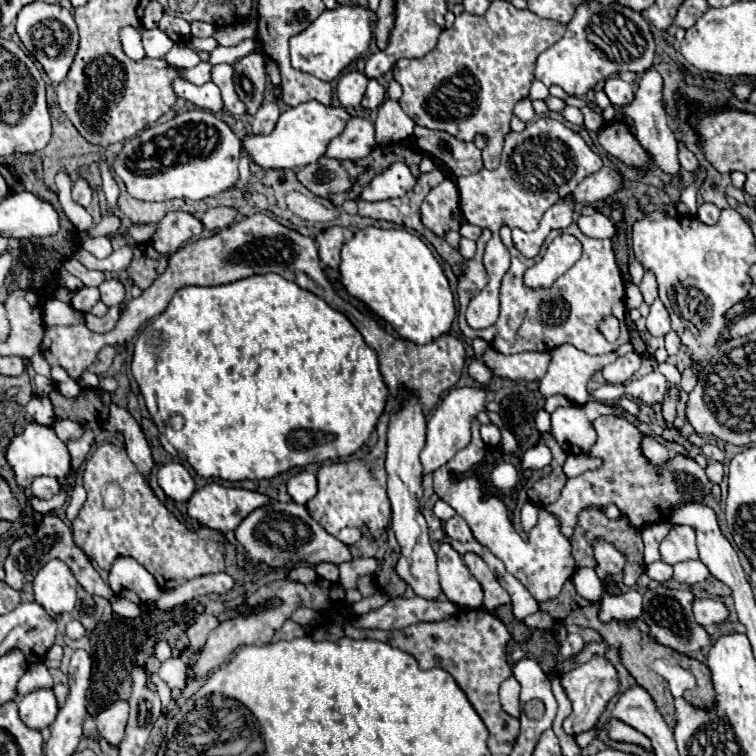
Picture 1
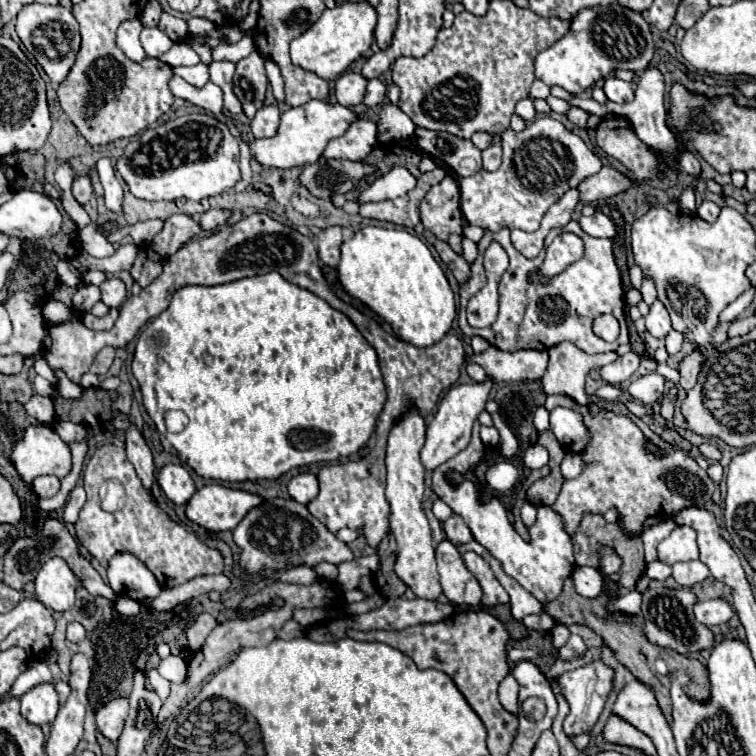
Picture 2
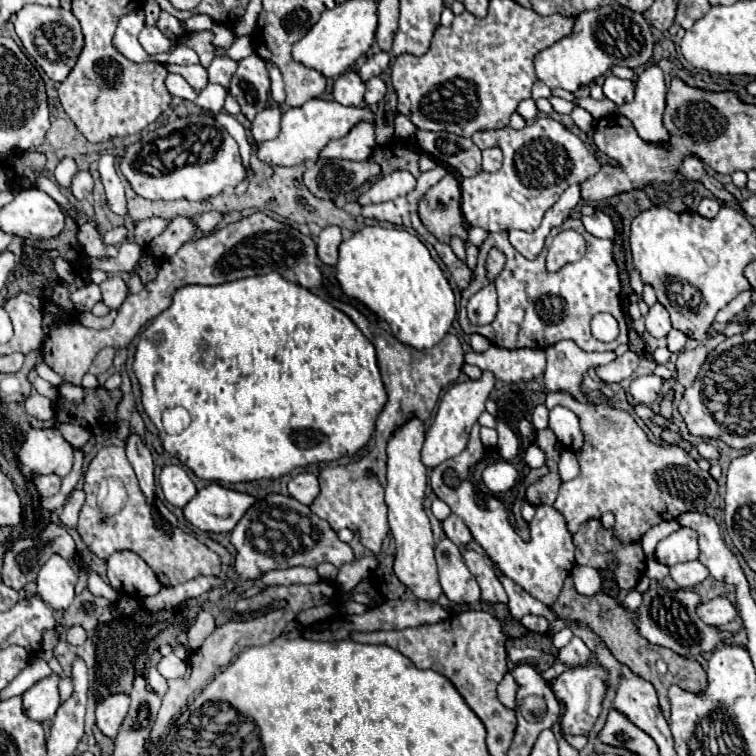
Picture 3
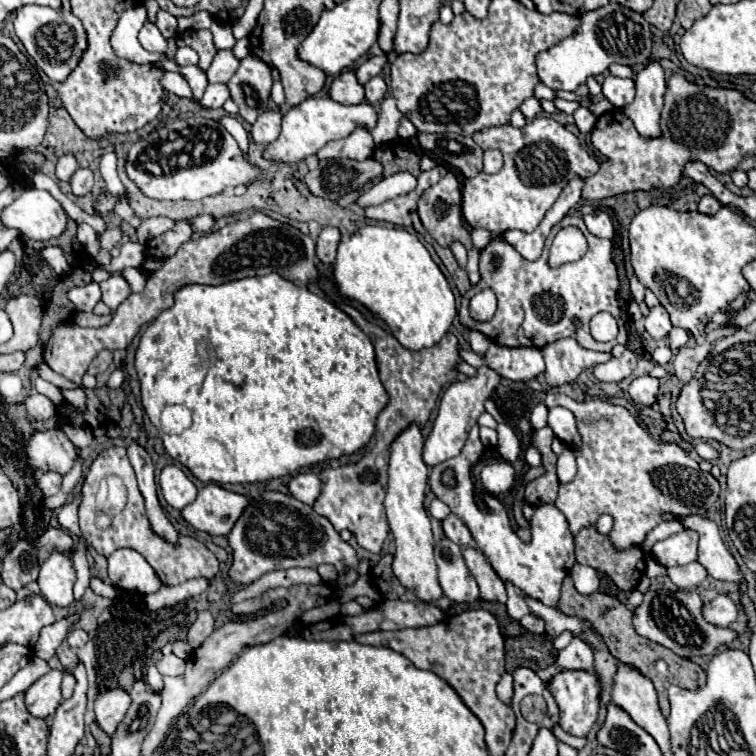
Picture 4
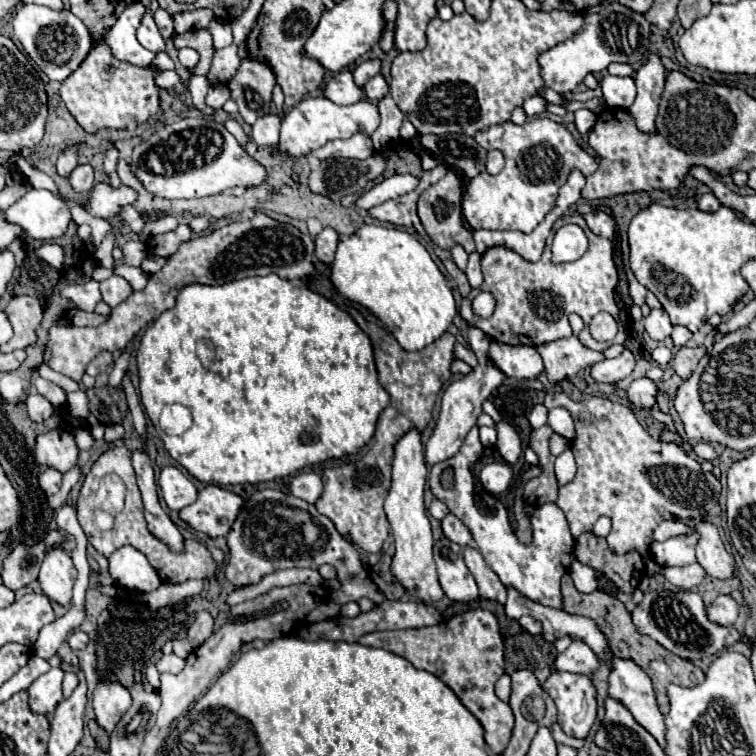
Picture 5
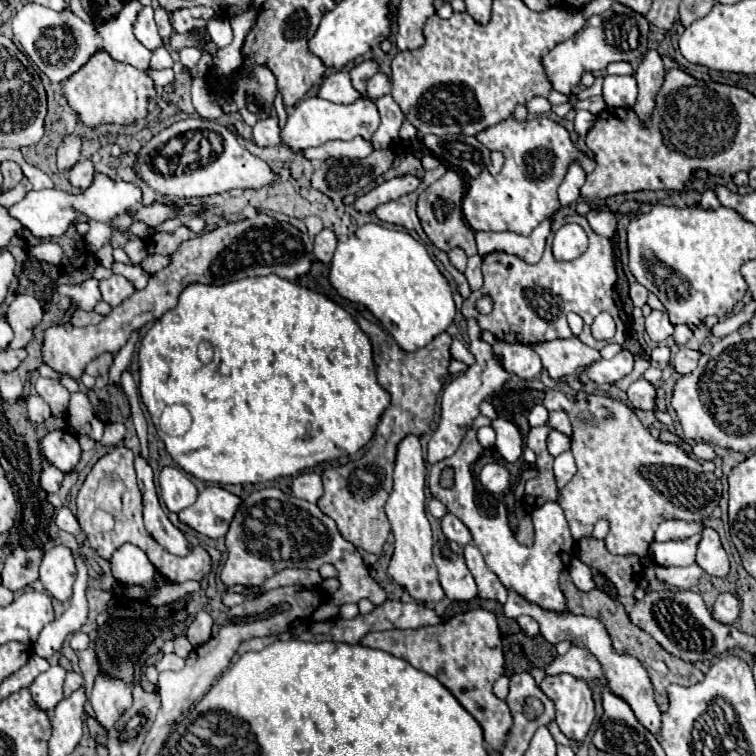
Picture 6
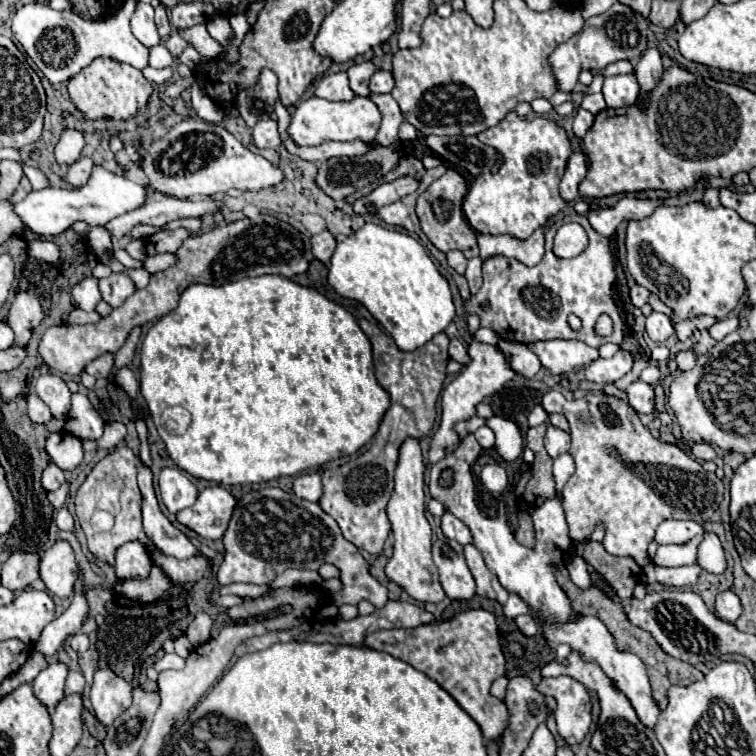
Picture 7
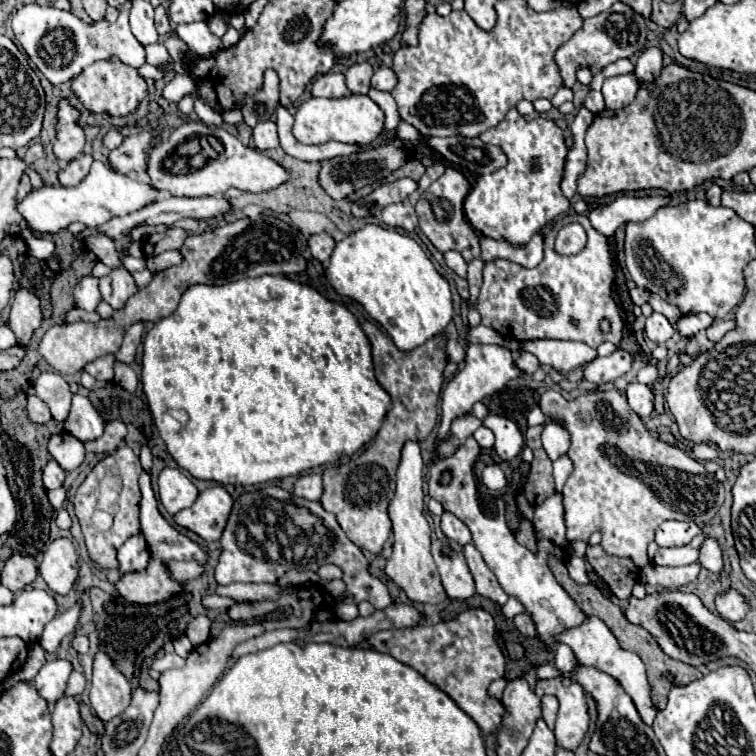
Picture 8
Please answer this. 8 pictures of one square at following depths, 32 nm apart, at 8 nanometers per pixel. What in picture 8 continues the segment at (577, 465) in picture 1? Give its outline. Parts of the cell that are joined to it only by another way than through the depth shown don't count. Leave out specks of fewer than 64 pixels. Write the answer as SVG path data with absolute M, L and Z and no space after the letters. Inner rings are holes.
M562 456L562 458L558 458L558 460L554 462L554 480L556 480L556 490L558 490L558 492L560 492L560 488L564 486L566 478L570 476L570 472L572 472L572 462L570 462L568 456Z

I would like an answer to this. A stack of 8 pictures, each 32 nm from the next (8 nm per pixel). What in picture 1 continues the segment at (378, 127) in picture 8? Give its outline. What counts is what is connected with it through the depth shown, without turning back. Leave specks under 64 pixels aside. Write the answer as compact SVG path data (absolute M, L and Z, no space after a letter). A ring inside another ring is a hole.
M316 100L304 102L296 108L288 108L280 114L280 120L272 134L268 136L246 136L244 146L250 154L250 160L260 164L262 168L304 168L306 164L314 164L324 152L332 138L344 132L346 122L352 116L342 106L324 106Z

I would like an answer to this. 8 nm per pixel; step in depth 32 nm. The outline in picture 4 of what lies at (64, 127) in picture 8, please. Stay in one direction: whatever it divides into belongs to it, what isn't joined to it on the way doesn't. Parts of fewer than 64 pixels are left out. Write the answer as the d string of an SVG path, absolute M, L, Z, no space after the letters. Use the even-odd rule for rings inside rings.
M64 154L64 156L60 156L60 160L56 164L56 176L60 180L70 180L70 176L72 176L72 172L76 172L76 168L78 168L78 162L76 162L74 154Z

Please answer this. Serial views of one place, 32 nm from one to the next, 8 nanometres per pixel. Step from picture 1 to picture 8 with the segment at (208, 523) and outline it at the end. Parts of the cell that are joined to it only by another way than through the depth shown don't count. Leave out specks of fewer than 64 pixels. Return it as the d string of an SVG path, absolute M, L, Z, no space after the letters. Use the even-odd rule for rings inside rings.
M212 486L200 492L198 500L190 508L178 512L174 516L174 522L198 534L206 542L216 542L222 536L230 510L232 510L230 494L220 486Z

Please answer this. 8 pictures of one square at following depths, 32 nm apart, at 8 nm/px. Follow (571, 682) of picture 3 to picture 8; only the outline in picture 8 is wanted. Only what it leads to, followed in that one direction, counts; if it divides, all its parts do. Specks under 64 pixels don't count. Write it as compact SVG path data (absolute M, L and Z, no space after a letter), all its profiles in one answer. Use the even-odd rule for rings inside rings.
M552 678L552 680L540 680L534 692L538 696L554 694L560 700L560 710L558 710L558 718L554 726L554 738L560 748L576 750L582 738L586 736L588 724L590 724L586 694L582 686L574 680Z

